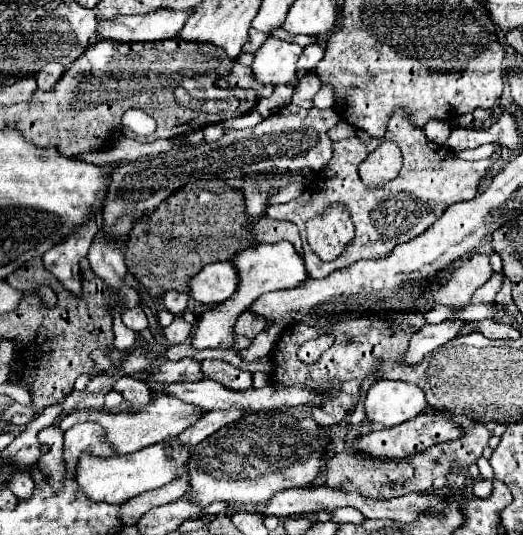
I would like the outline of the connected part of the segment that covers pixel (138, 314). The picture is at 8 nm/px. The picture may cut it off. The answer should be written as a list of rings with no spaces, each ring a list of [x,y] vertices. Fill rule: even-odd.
[[[137,306],[137,308],[133,308],[133,310],[123,312],[123,324],[125,324],[127,328],[135,330],[135,332],[139,332],[139,330],[147,328],[147,318],[145,318],[143,308],[141,308],[141,306]]]

